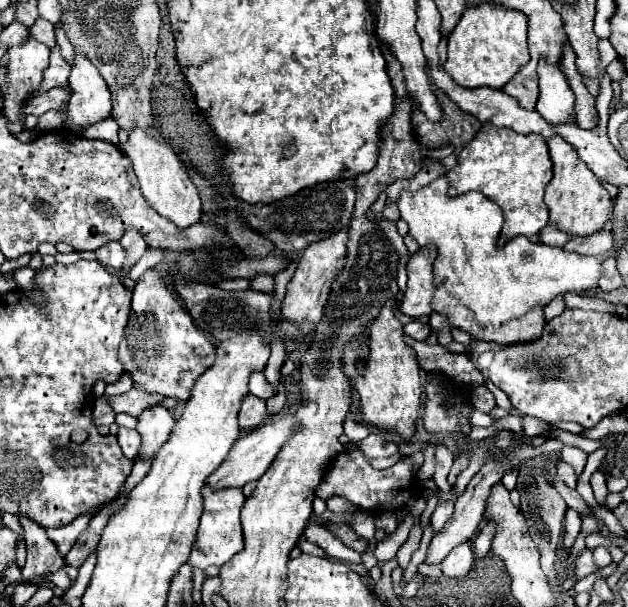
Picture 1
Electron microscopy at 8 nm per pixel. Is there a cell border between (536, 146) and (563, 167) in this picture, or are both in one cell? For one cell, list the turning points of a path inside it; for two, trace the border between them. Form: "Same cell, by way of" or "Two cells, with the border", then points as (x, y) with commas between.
Two cells, with the border (546, 140), (550, 159), (553, 163), (553, 177), (550, 183), (548, 183), (544, 195), (544, 203), (546, 203), (549, 209), (549, 222)

